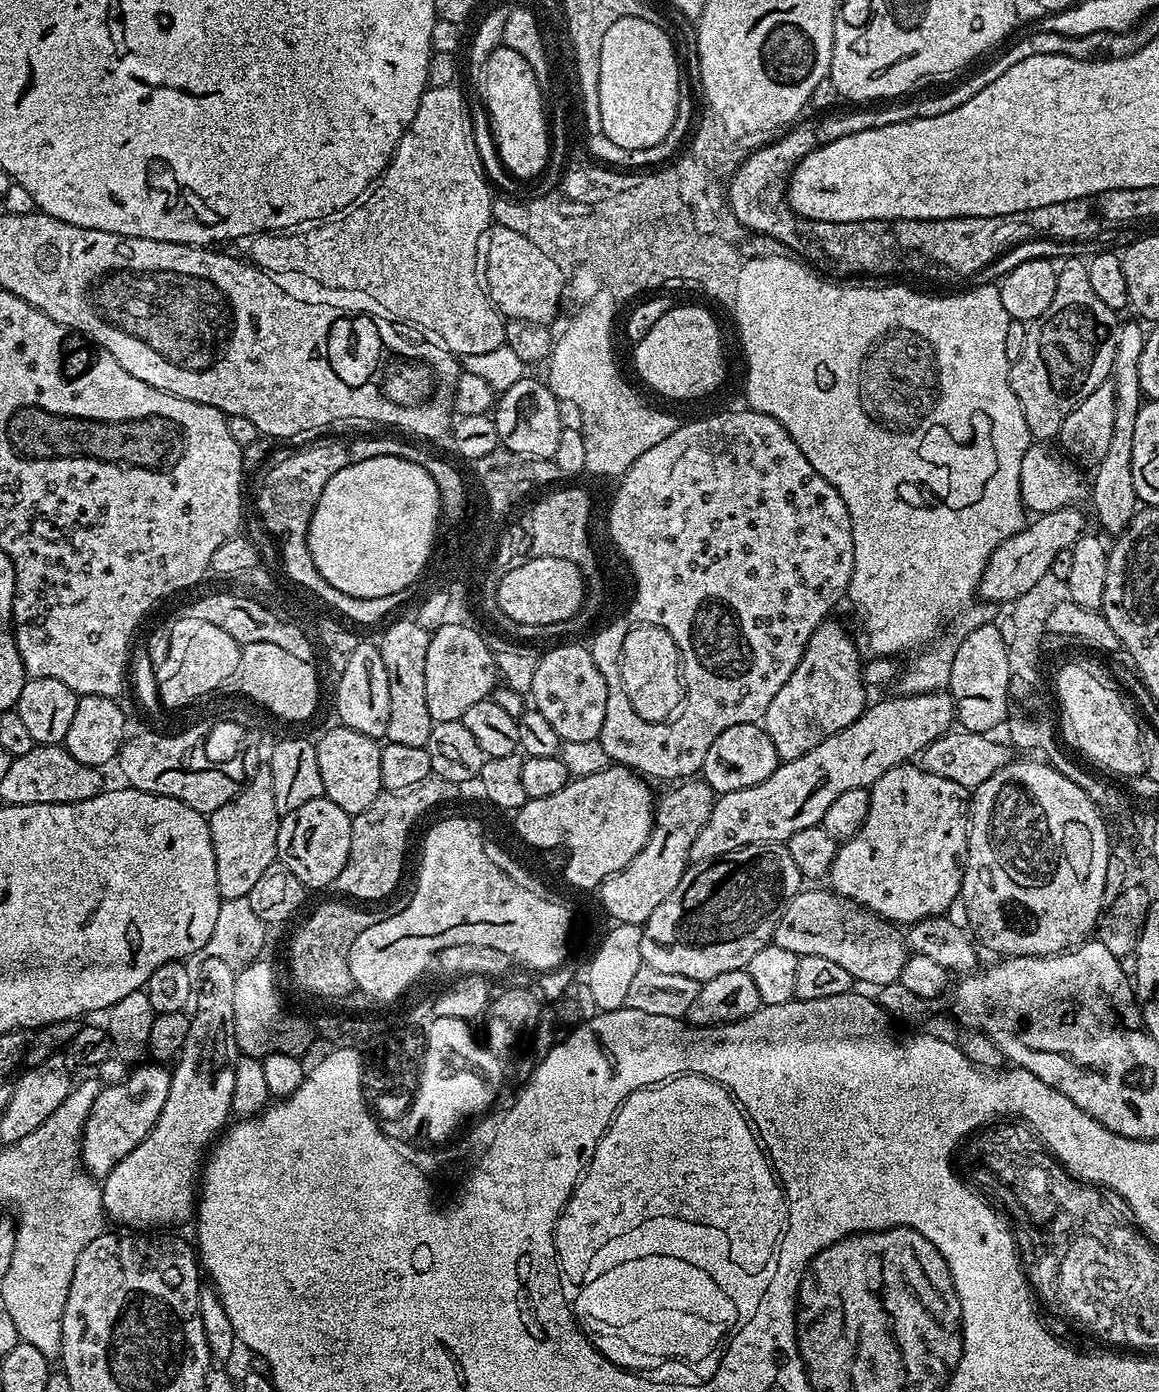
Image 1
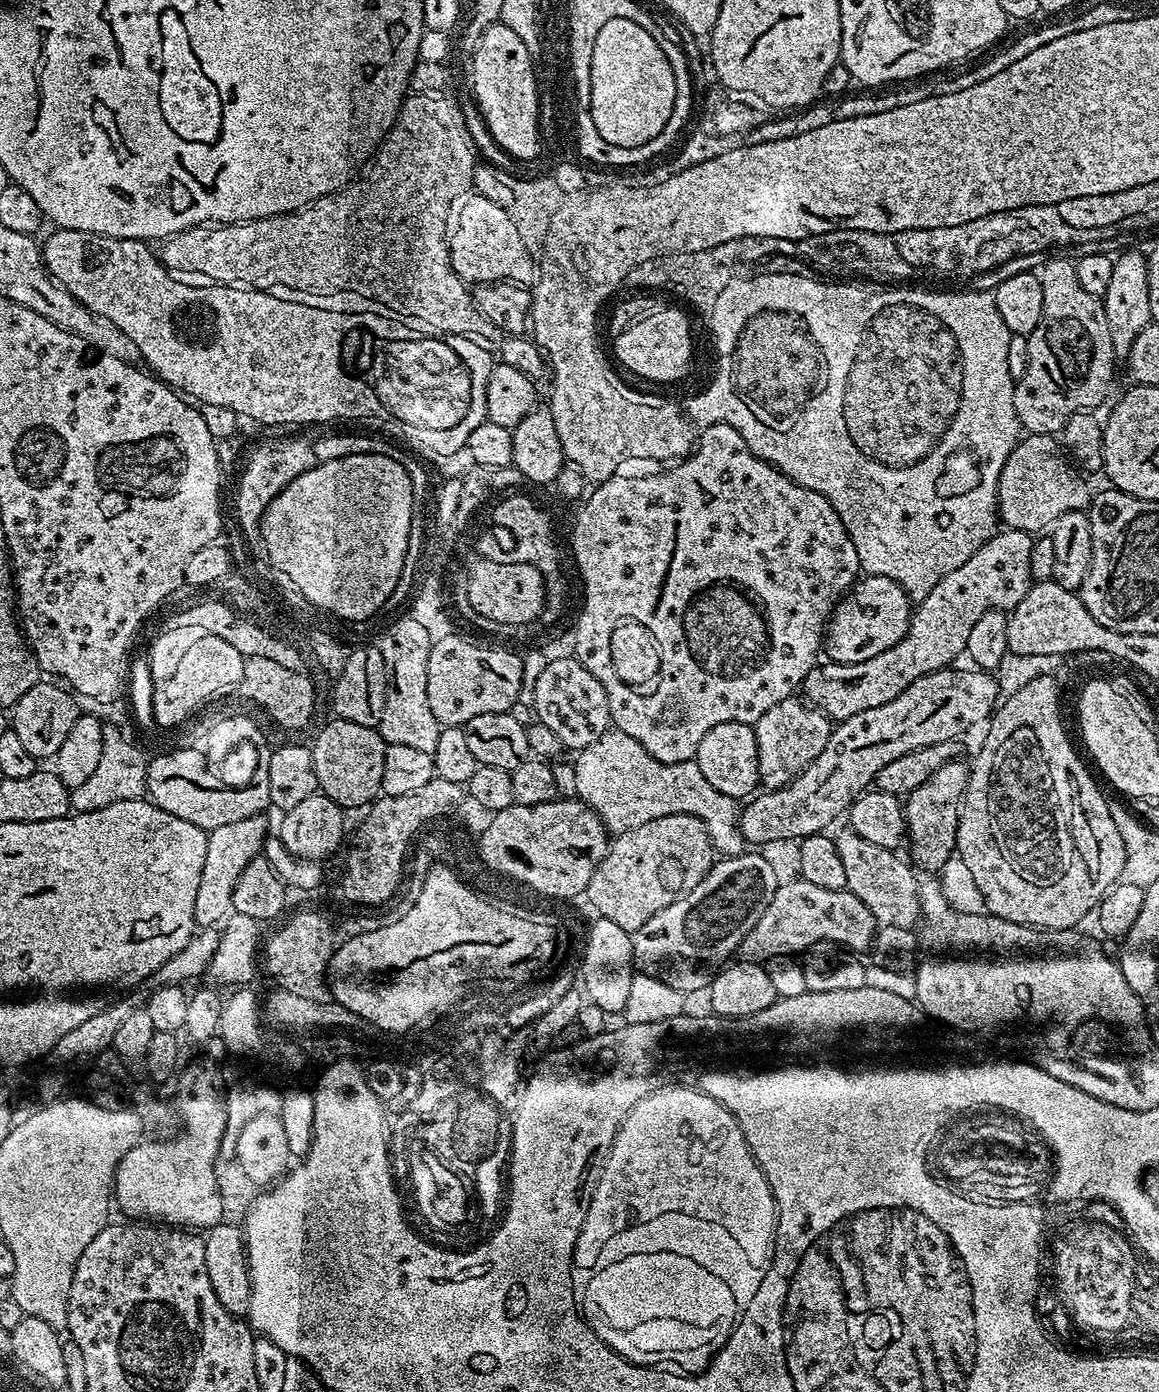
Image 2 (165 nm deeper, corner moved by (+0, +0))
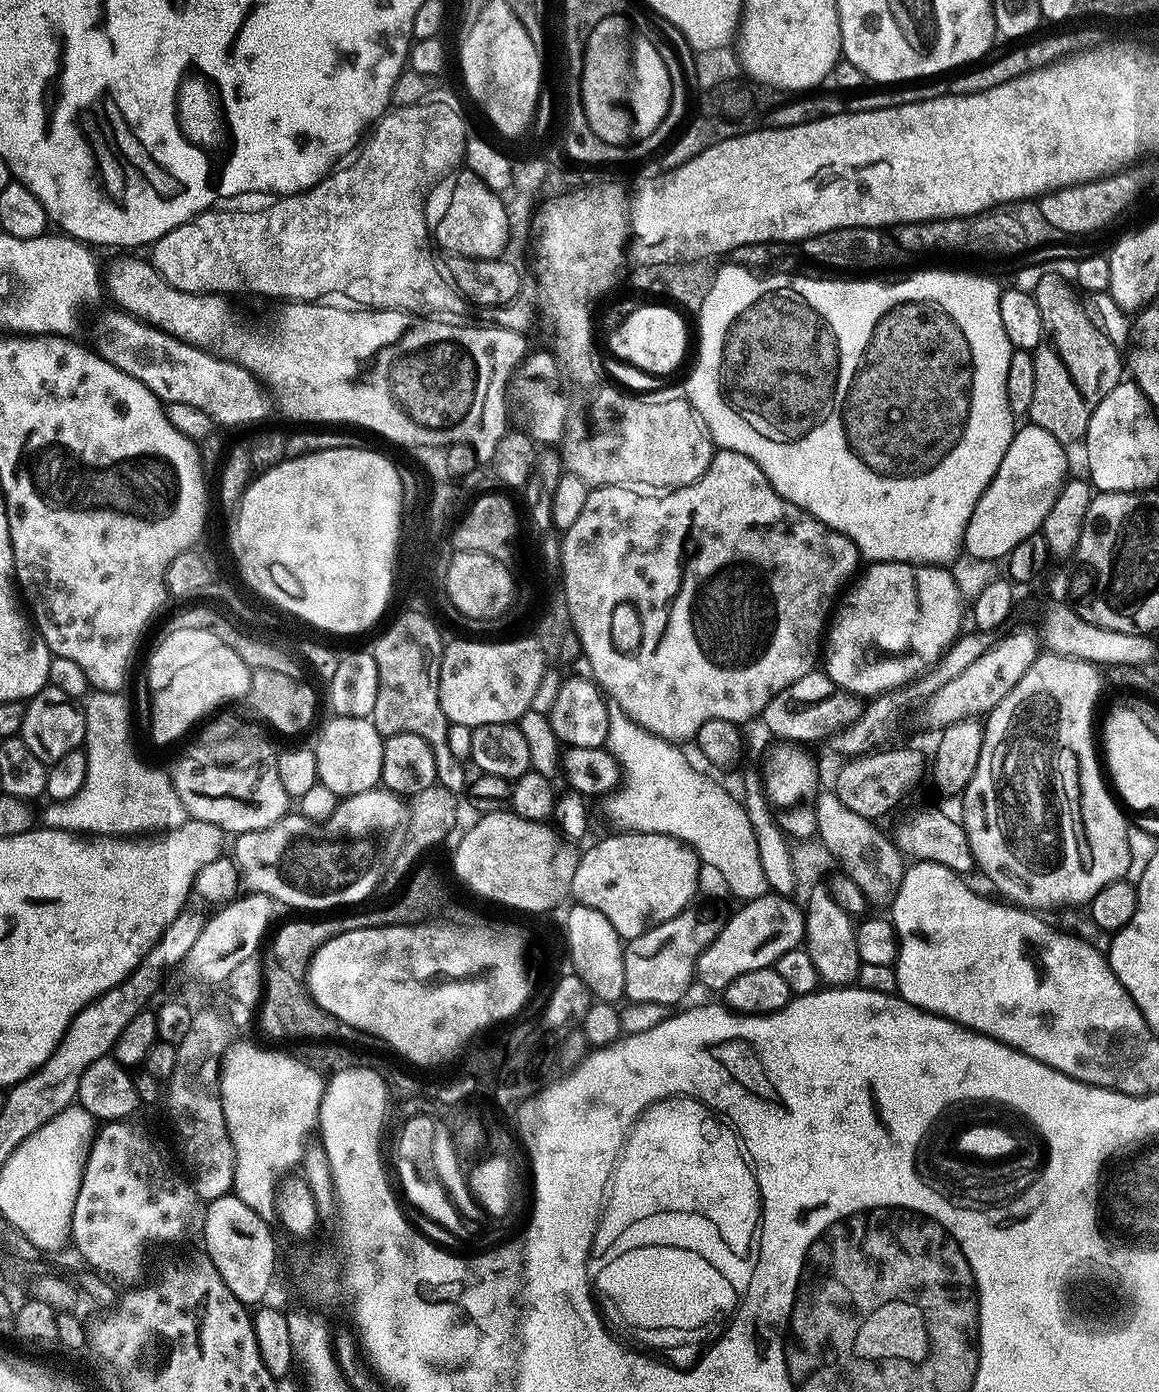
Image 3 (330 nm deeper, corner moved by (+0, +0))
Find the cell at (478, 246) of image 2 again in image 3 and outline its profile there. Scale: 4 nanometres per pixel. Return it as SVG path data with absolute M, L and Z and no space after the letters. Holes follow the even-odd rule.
M460 170L455 173L454 181L456 185L452 188L452 193L448 196L448 205L444 208L444 213L440 216L440 221L434 224L434 240L437 245L445 248L445 253L453 256L465 256L474 260L495 260L503 253L508 242L507 210L505 201L501 193L491 192L478 178L478 174L467 170Z

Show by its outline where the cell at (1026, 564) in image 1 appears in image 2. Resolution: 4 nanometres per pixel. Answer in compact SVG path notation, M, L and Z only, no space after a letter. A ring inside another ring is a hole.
M1018 529L997 531L974 555L966 558L966 562L962 562L958 570L950 570L950 574L946 574L946 578L942 578L942 582L938 582L938 586L934 586L934 590L930 590L926 598L915 605L906 634L894 646L890 646L890 650L882 650L882 654L874 654L874 658L866 658L866 662L828 662L824 669L812 668L802 685L802 692L805 692L803 695L825 716L839 722L854 714L862 714L862 710L874 710L874 706L886 706L886 702L894 702L894 698L898 698L902 690L914 686L918 678L931 672L939 672L959 661L956 659L965 655L970 642L970 630L974 630L974 625L978 623L978 618L982 618L982 614L1011 610L1018 602L1022 602L1022 598L1026 598L1034 583L1030 572L1032 542L1033 537L1029 533Z

